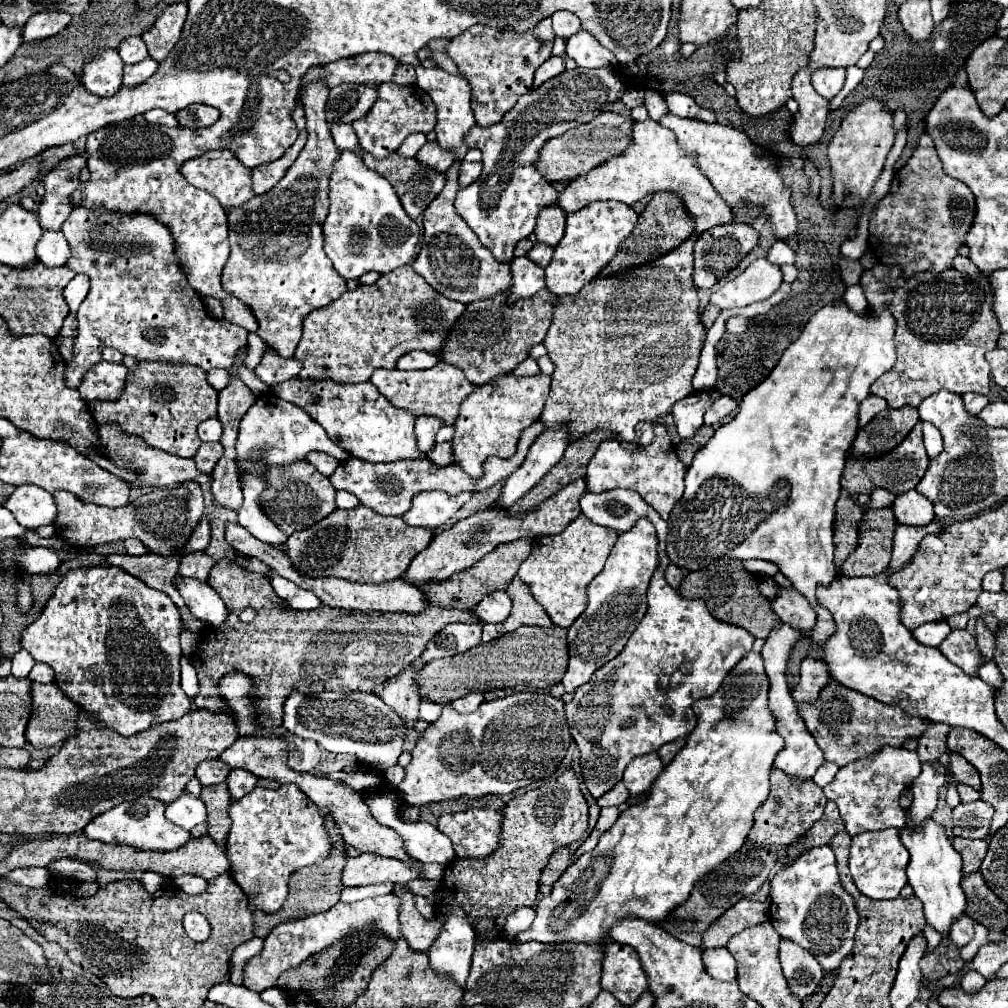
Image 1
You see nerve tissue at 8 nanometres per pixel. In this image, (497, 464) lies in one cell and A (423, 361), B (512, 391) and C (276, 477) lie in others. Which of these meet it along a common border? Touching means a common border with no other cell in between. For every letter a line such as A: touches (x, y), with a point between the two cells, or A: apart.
A: apart
B: touches (494, 455)
C: touches (332, 484)

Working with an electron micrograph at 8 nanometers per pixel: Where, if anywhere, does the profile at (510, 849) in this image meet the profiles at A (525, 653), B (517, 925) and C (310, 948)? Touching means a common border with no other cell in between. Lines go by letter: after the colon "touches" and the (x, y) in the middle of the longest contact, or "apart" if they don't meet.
A: apart
B: touches (511, 913)
C: touches (398, 912)

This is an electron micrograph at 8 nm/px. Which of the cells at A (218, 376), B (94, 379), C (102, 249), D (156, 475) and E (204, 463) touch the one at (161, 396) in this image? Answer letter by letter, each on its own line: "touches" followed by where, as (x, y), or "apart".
A: touches (210, 384)
B: touches (118, 396)
C: touches (174, 363)
D: touches (165, 450)
E: touches (197, 450)

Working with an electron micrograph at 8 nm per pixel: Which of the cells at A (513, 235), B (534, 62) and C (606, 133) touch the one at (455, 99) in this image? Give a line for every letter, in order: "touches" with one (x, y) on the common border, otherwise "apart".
A: touches (467, 135)
B: touches (470, 102)
C: apart

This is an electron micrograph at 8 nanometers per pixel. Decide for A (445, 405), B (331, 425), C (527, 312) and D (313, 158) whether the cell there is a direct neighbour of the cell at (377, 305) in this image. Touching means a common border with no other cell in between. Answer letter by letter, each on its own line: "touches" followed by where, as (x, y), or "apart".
A: touches (383, 368)
B: touches (333, 380)
C: touches (451, 329)
D: touches (310, 312)

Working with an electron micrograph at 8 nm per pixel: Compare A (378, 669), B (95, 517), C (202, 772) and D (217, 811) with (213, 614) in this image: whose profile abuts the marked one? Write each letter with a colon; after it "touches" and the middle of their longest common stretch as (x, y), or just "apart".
A: touches (223, 602)
B: touches (192, 578)
C: apart
D: apart

